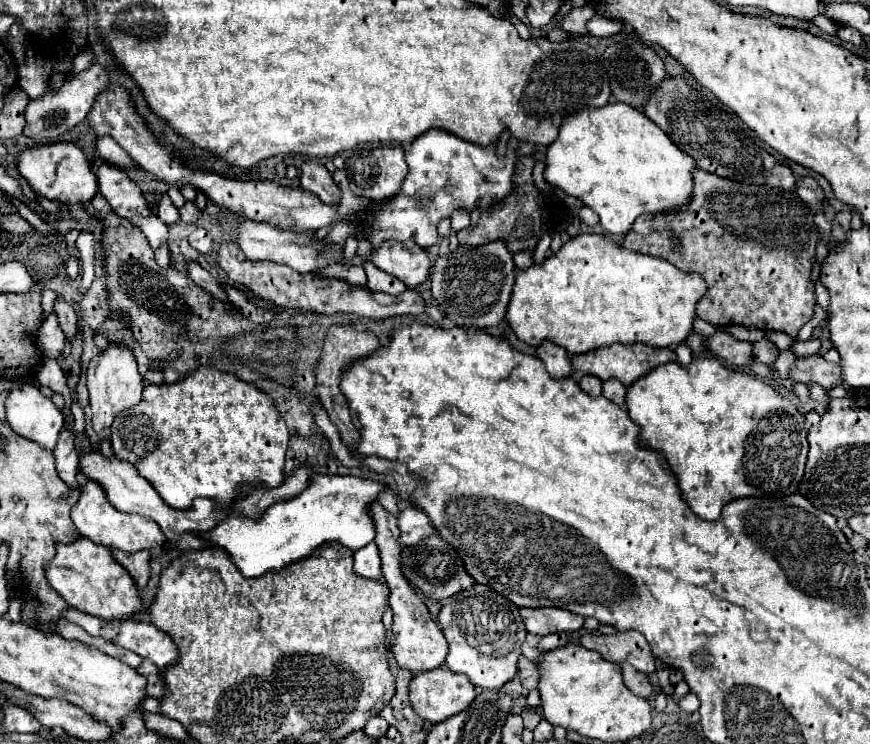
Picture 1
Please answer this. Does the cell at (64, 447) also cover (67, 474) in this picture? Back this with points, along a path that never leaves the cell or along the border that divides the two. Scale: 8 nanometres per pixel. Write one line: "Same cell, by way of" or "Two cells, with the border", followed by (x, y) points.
Same cell, by way of (62, 462), (72, 473)

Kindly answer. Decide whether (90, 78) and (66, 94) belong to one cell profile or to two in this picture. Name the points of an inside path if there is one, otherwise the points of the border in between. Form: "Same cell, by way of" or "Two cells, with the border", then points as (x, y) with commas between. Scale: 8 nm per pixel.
Same cell, by way of (81, 92)

